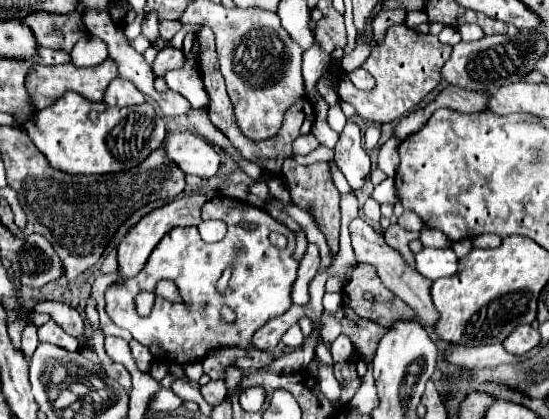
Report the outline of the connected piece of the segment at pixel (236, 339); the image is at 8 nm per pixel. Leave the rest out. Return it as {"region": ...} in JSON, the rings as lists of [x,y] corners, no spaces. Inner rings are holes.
{"region":[[[216,196],[208,200],[202,206],[202,220],[222,220],[228,228],[224,240],[206,244],[200,238],[196,226],[174,228],[156,244],[140,274],[110,284],[104,294],[106,314],[110,316],[110,320],[116,326],[128,330],[134,340],[148,346],[156,360],[168,360],[164,364],[200,362],[208,356],[210,350],[216,348],[252,348],[252,334],[270,318],[284,314],[292,306],[290,294],[298,270],[298,260],[294,258],[296,242],[292,230],[274,220],[266,210],[254,208],[248,202],[228,196]],[[244,224],[254,228],[246,228]],[[272,230],[288,236],[288,246],[284,250],[278,250],[268,242],[268,234]],[[226,266],[232,266],[232,278],[226,294],[220,296],[216,292],[216,280],[222,276]],[[164,278],[178,284],[182,302],[156,298],[152,312],[148,316],[140,316],[134,302],[136,296],[140,292],[154,292],[156,282]],[[224,304],[228,304],[236,314],[236,320],[232,324],[226,324],[220,318]]]}

